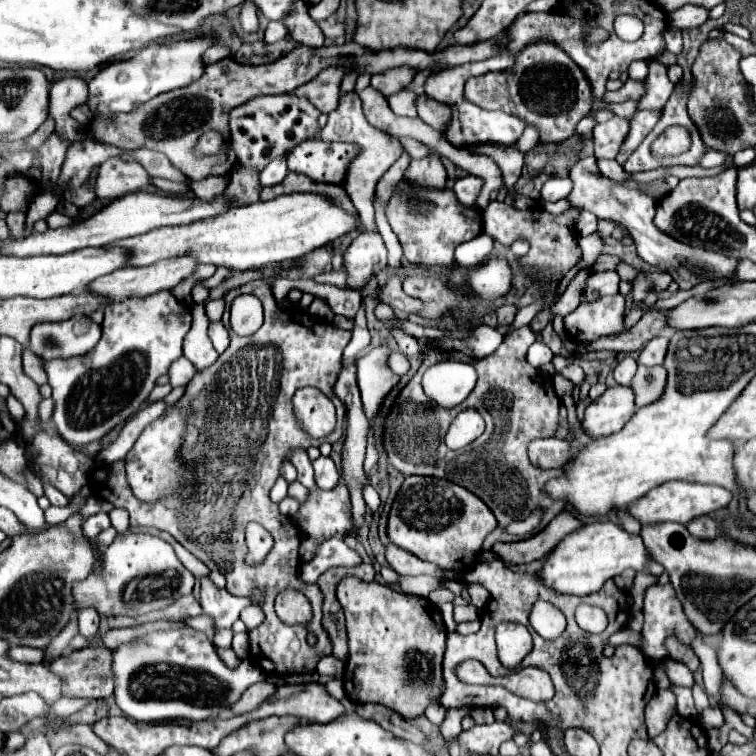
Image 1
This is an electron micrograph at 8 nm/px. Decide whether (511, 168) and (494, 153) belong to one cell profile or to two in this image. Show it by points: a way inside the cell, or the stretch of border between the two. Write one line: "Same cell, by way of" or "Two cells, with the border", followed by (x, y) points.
Same cell, by way of (503, 160)

